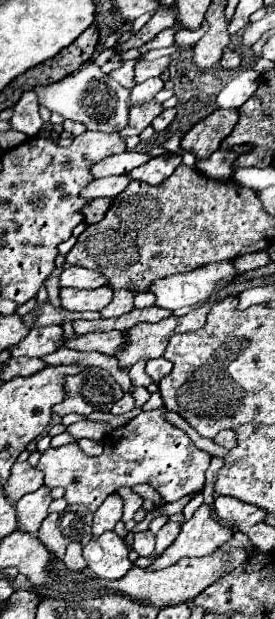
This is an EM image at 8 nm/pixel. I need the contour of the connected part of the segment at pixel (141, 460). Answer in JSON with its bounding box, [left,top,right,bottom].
[36,407,210,513]

